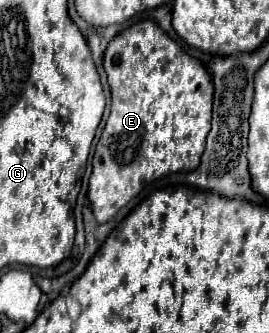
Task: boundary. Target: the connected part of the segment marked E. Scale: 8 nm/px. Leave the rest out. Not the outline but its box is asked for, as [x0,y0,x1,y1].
[87,21,213,223]

